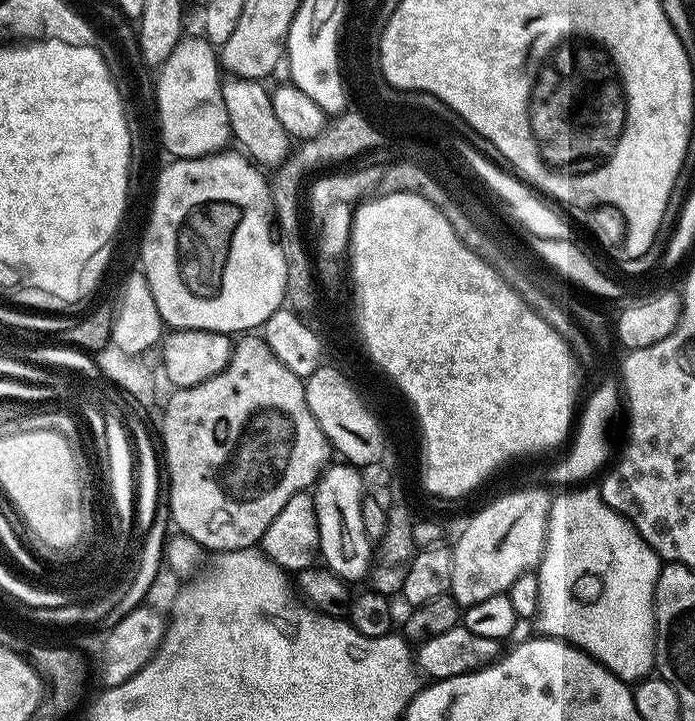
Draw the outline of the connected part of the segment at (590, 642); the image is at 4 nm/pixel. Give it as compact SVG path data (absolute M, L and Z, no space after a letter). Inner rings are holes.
M576 486L571 490L564 490L561 496L552 496L552 505L548 511L548 533L544 539L544 556L541 558L536 581L538 582L538 596L536 598L536 611L534 621L541 637L554 640L565 640L568 644L574 645L588 656L613 672L619 680L625 682L639 682L649 679L653 675L656 666L656 583L658 574L662 567L662 561L652 547L644 541L642 534L627 520L623 514L616 512L600 496L600 489L596 486Z

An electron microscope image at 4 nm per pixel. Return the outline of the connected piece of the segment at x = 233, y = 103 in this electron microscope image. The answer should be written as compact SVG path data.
M228 78L225 79L222 84L222 98L226 102L226 114L228 115L230 126L232 127L234 140L237 140L237 142L241 144L239 147L243 149L257 165L272 170L288 159L290 155L290 147L288 148L288 144L290 145L290 137L286 134L286 130L282 130L282 122L278 122L277 116L274 115L272 97L269 89L267 87L264 89L264 86L265 85L258 80L237 80L235 78Z

